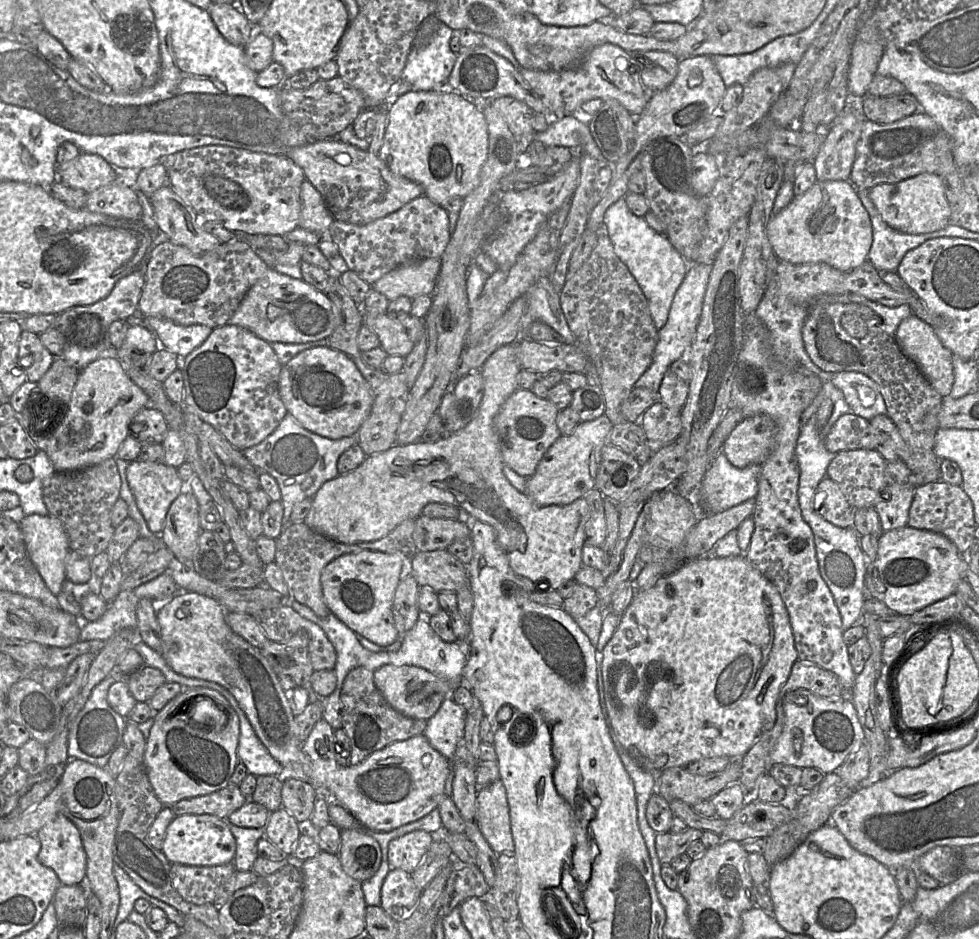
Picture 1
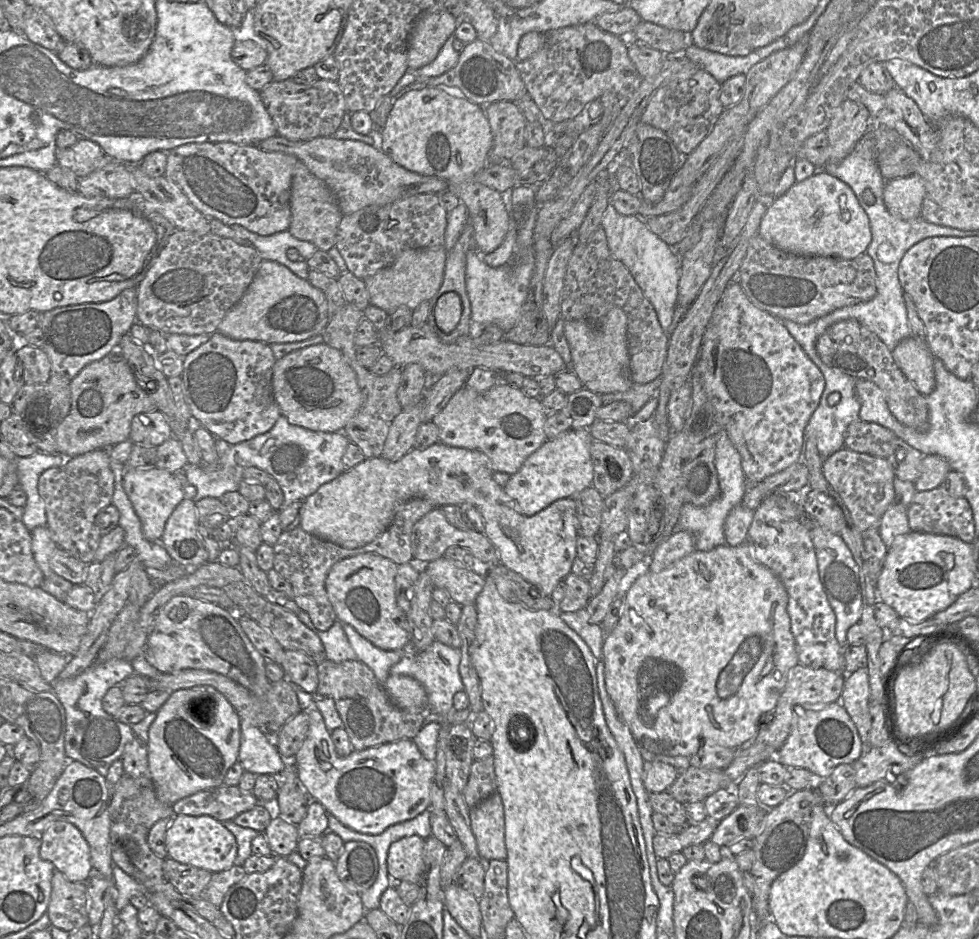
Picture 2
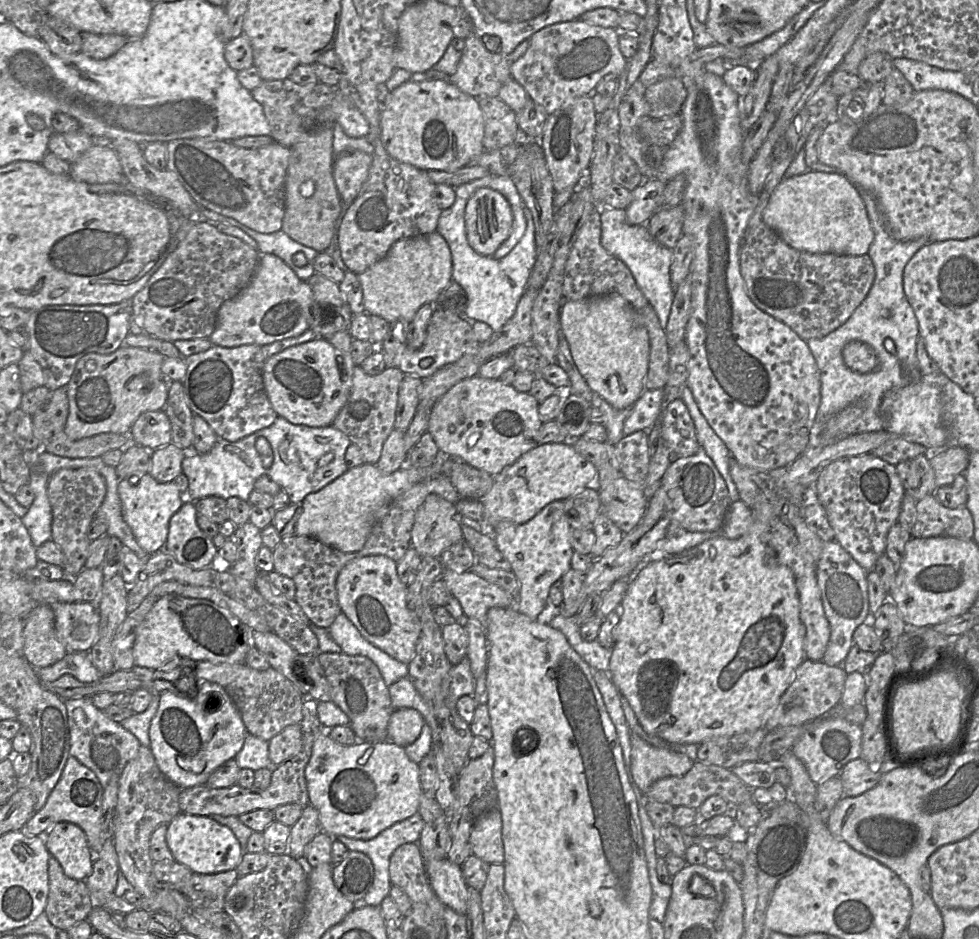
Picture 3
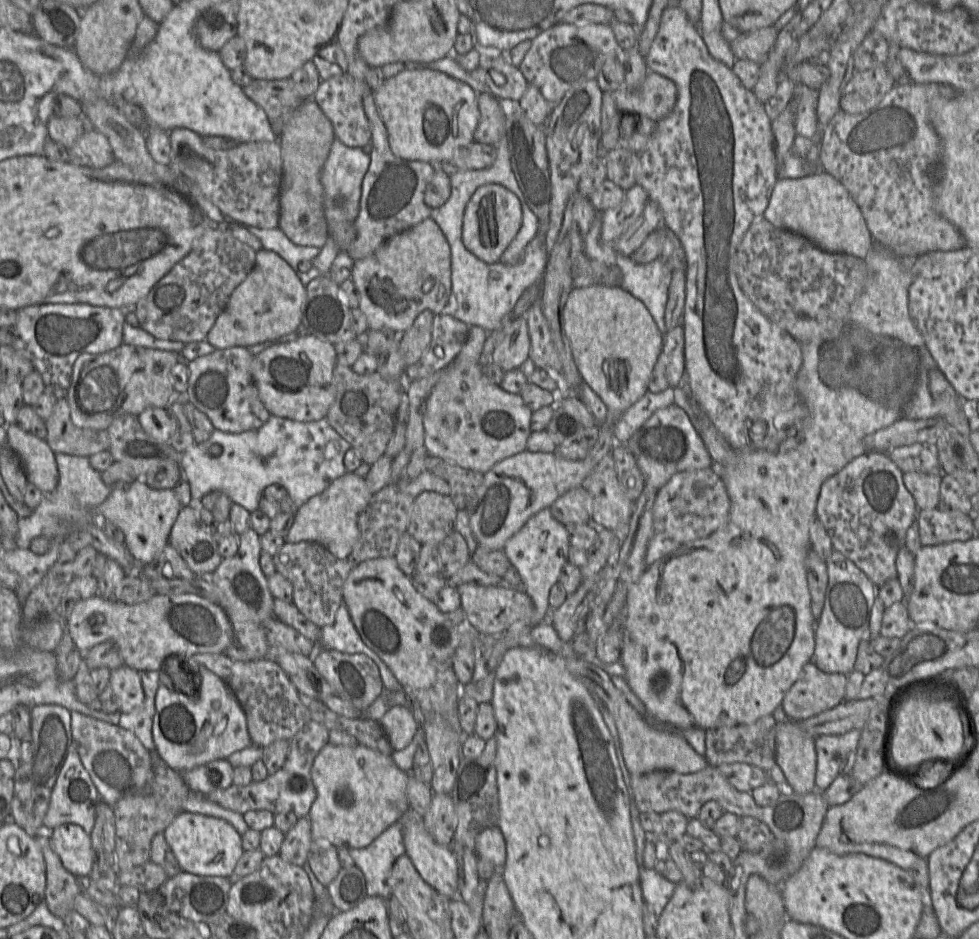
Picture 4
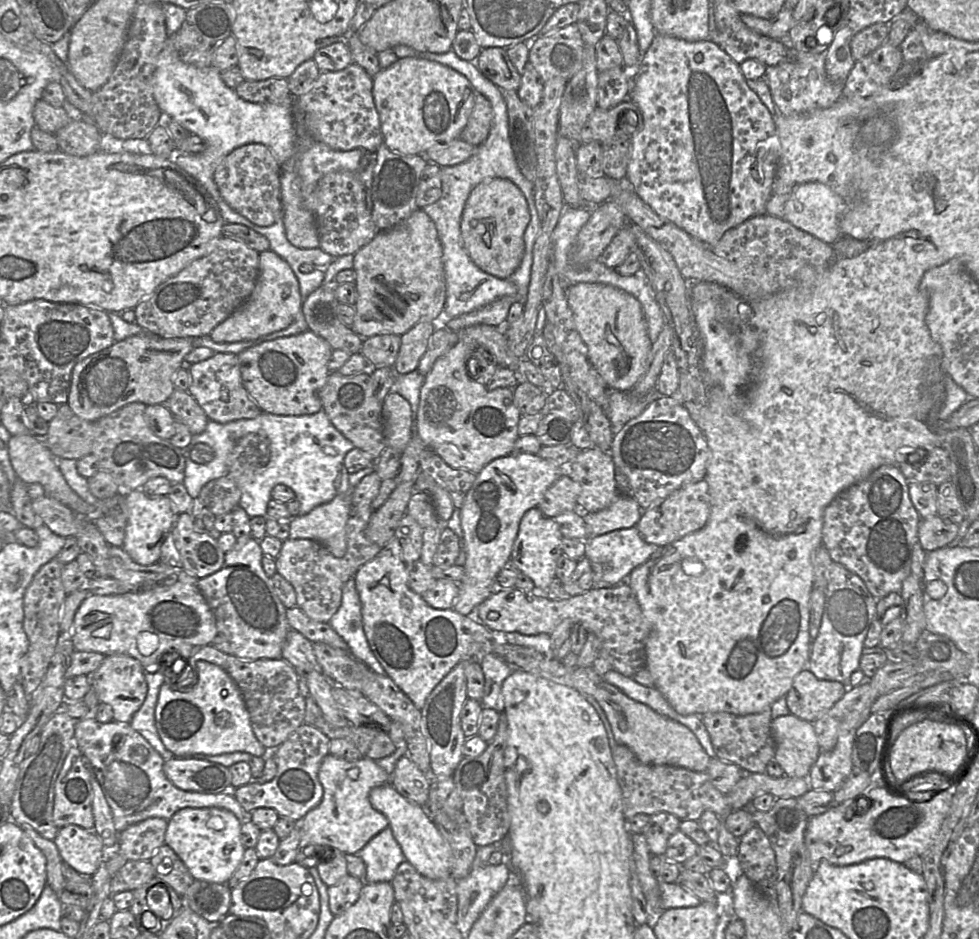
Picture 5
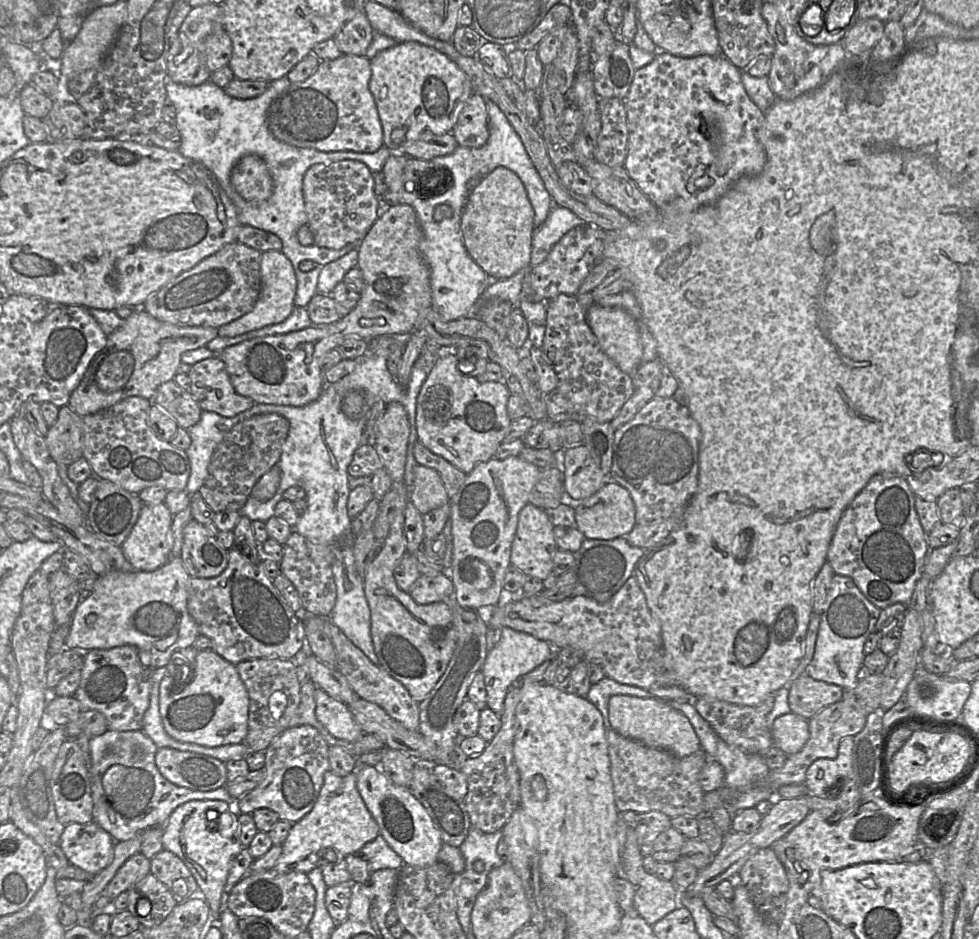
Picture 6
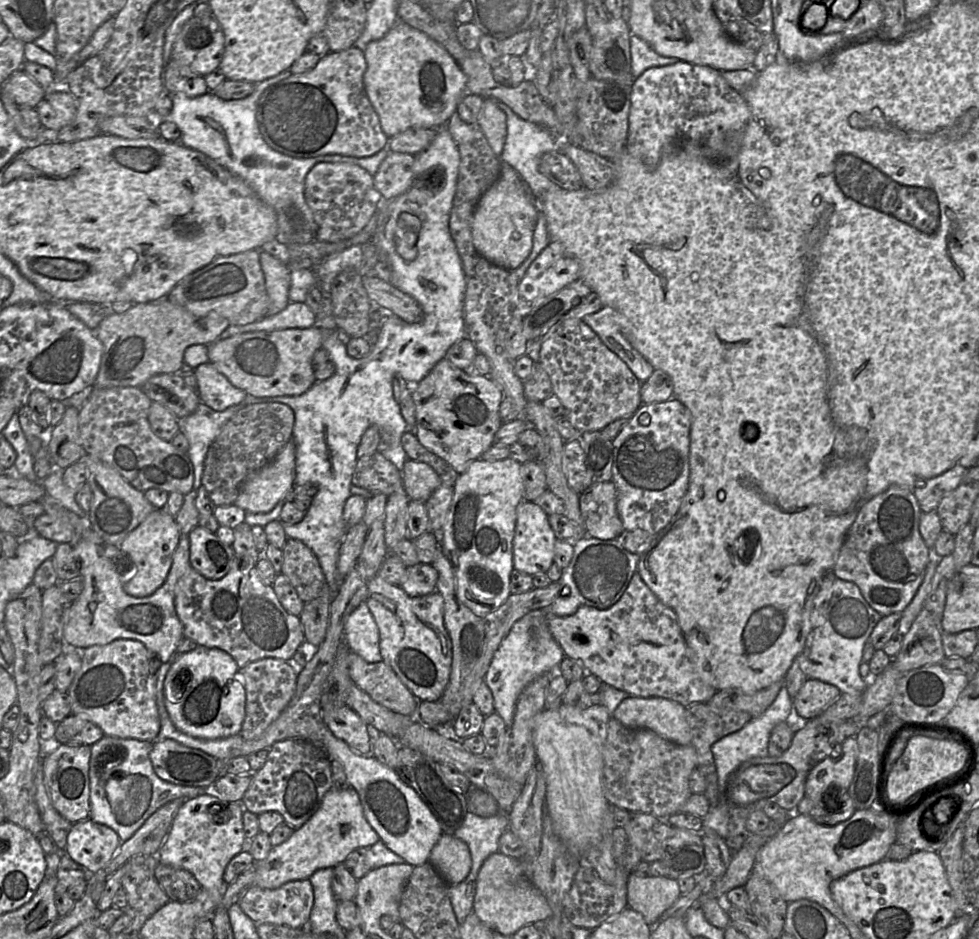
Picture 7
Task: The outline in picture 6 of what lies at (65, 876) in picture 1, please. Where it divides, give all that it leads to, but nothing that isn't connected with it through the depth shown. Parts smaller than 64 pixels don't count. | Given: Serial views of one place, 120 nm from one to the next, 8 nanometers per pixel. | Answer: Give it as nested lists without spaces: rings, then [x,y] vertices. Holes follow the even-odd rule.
[[[95,821],[65,825],[59,846],[69,862],[96,875],[113,859],[115,840]]]

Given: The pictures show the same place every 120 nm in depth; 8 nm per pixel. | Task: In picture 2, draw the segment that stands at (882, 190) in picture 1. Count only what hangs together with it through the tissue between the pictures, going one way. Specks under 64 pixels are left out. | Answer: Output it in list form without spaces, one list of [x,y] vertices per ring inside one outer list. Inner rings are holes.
[[[919,175],[896,178],[886,182],[883,201],[887,210],[902,220],[921,218],[926,189]]]

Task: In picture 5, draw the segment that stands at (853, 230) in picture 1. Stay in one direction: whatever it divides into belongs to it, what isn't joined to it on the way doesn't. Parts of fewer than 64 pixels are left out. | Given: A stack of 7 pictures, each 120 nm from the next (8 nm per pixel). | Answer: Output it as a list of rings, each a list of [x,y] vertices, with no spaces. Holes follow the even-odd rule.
[[[820,182],[800,184],[786,197],[771,196],[767,203],[768,216],[784,220],[829,245],[833,245],[841,236],[840,220],[845,210],[845,201]]]

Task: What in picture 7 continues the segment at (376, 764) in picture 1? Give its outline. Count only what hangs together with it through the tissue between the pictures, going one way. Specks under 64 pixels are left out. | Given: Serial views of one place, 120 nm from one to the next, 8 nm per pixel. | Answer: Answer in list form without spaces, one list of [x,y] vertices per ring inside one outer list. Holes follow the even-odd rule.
[[[352,787],[345,790],[331,788],[324,796],[318,810],[282,844],[272,847],[268,856],[255,861],[254,886],[276,889],[283,884],[309,879],[322,868],[343,864],[347,856],[358,848],[368,848],[380,838],[366,820],[358,793]]]

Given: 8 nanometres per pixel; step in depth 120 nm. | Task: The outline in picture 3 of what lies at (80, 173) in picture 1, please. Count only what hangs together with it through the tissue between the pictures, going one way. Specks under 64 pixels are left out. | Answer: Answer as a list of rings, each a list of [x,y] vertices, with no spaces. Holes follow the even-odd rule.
[[[80,128],[71,133],[53,133],[48,141],[49,151],[58,157],[73,162],[91,145],[97,142],[91,135]]]

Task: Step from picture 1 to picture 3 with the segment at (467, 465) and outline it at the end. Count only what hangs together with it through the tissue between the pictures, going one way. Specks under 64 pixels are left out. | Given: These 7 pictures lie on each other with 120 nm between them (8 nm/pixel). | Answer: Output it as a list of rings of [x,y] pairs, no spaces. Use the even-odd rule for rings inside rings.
[[[439,450],[439,452],[438,452],[437,456],[435,457],[435,459],[428,466],[425,466],[425,467],[412,467],[412,466],[403,465],[398,470],[396,470],[392,473],[389,473],[389,474],[381,472],[375,464],[369,464],[369,463],[366,463],[366,462],[362,463],[359,466],[350,468],[346,472],[344,472],[341,476],[336,478],[331,483],[327,484],[325,487],[320,489],[319,491],[314,492],[314,493],[310,493],[304,498],[304,500],[302,501],[302,513],[299,516],[298,521],[296,523],[294,533],[298,536],[308,536],[308,537],[315,538],[315,539],[321,541],[322,543],[324,543],[324,544],[326,544],[326,545],[328,545],[332,548],[335,548],[339,551],[342,551],[342,552],[356,552],[356,551],[359,551],[364,546],[364,544],[365,544],[365,542],[366,542],[366,540],[367,540],[367,538],[368,538],[368,536],[371,532],[372,527],[374,526],[374,524],[379,519],[381,519],[385,515],[385,513],[387,512],[387,510],[389,508],[389,505],[391,504],[391,502],[396,497],[398,497],[401,493],[403,493],[406,490],[410,489],[413,485],[415,485],[415,484],[417,484],[421,481],[424,481],[424,480],[427,480],[427,479],[432,479],[434,477],[438,477],[440,475],[443,475],[442,469],[443,469],[443,464],[446,460],[460,459],[460,458],[450,458],[450,457],[451,457],[450,455],[444,454],[443,452],[441,452]],[[553,501],[545,506],[534,518],[523,524],[500,521],[489,527],[496,547],[511,564],[521,589],[516,600],[517,609],[537,620],[546,608],[550,588],[572,568],[574,549],[571,544],[572,528],[564,511],[564,501]]]

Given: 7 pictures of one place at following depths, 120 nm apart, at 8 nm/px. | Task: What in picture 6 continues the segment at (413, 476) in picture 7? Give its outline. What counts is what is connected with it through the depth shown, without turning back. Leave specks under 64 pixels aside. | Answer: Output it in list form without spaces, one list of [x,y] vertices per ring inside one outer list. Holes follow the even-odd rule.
[[[417,464],[409,500],[422,514],[450,502],[439,473],[432,468]]]

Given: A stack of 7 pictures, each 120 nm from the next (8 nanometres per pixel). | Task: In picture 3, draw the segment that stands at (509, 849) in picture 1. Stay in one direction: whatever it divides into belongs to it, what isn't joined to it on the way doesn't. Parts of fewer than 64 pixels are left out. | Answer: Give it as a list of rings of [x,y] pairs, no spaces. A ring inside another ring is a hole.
[[[498,808],[482,815],[470,835],[471,851],[488,864],[504,864],[502,817]]]

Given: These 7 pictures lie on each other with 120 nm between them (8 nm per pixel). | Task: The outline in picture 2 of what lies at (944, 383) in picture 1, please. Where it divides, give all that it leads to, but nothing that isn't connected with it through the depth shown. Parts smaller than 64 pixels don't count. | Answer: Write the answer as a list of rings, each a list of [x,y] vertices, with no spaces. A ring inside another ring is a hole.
[[[911,335],[896,345],[892,355],[897,366],[921,394],[927,396],[934,391],[934,356],[926,341]]]

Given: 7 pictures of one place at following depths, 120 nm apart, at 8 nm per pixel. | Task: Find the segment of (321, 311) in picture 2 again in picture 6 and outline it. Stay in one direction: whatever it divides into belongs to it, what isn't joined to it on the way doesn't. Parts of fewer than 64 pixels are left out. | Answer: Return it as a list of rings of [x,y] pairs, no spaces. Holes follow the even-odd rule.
[[[281,251],[261,254],[261,292],[254,308],[246,315],[218,328],[218,336],[235,337],[286,320],[295,308],[297,279],[290,260]]]

